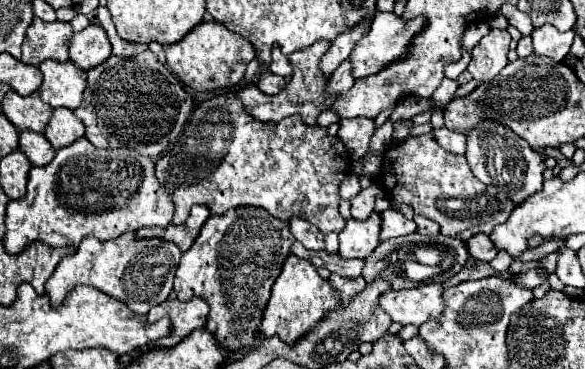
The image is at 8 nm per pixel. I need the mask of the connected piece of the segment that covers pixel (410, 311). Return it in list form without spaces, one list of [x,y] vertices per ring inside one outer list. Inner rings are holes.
[[[440,283],[400,291],[390,289],[380,297],[380,307],[384,307],[384,311],[402,325],[422,325],[444,311],[446,305],[442,301],[442,291],[444,287]]]

